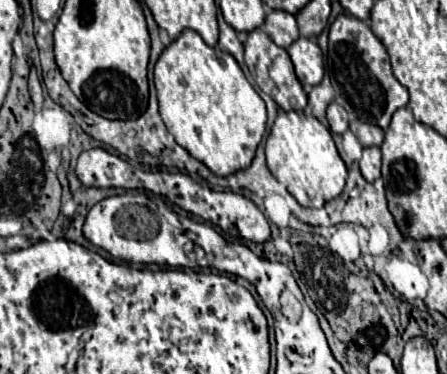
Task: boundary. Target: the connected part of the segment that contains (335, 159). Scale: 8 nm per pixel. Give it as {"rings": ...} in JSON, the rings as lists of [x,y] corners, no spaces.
{"rings":[[[279,110],[279,116],[265,144],[265,154],[271,174],[291,192],[291,196],[301,206],[321,208],[325,202],[337,198],[345,188],[345,162],[335,148],[331,132],[315,116],[301,116],[299,112]]]}

